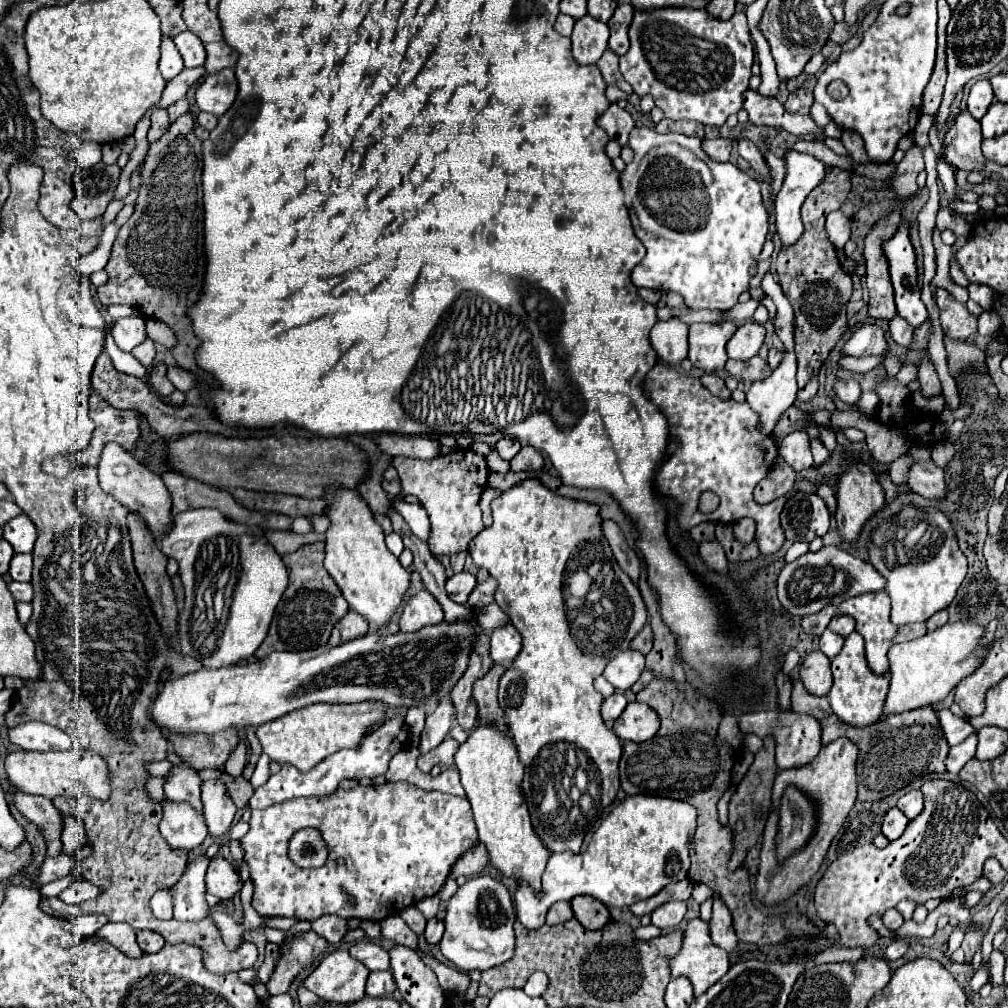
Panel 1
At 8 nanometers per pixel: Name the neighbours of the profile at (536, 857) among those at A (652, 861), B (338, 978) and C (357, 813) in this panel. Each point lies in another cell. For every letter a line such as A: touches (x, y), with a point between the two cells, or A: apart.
A: touches (540, 879)
B: apart
C: touches (473, 817)

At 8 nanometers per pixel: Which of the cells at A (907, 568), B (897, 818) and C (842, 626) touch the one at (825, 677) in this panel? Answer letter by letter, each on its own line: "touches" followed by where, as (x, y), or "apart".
A: apart
B: apart
C: apart

